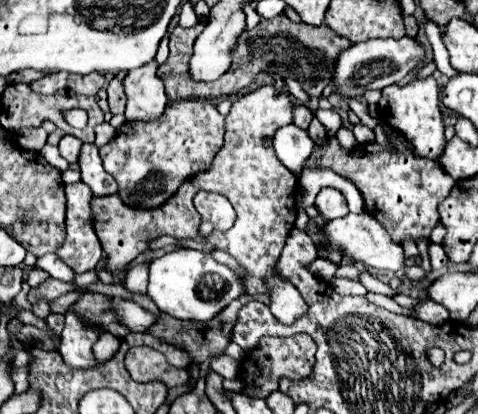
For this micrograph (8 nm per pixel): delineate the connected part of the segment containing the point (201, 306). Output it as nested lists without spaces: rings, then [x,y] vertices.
[[[176,249],[150,263],[148,297],[168,315],[184,321],[208,321],[214,319],[222,307],[228,307],[232,299],[246,295],[242,281],[210,253]]]

